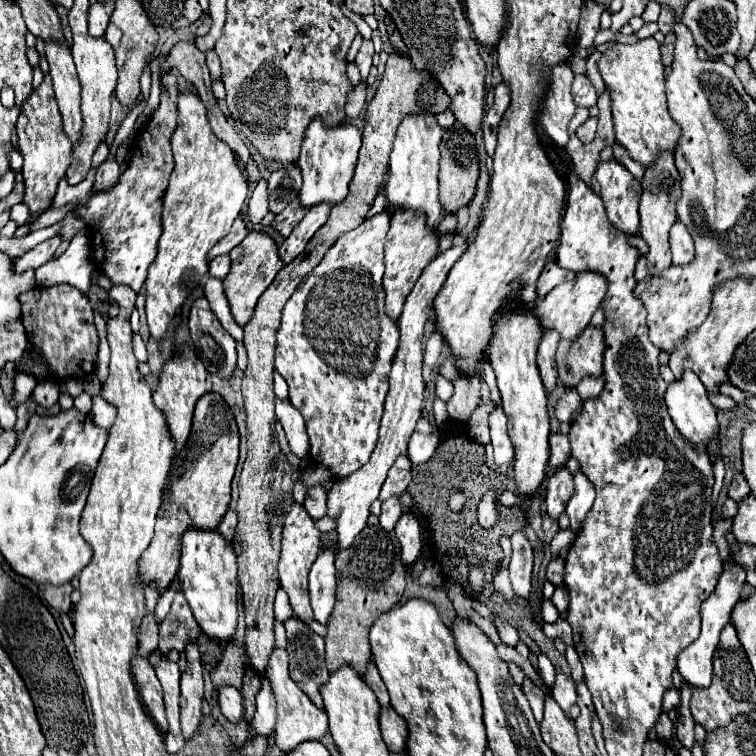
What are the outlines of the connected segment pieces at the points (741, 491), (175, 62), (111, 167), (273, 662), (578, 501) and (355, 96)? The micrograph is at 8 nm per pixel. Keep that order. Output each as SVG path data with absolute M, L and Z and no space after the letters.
M736 474L736 478L734 478L732 484L730 484L728 496L730 496L734 502L742 502L748 494L750 494L750 486L748 486L748 482L744 480L742 474Z
M180 41L170 48L170 52L160 62L160 70L170 70L170 68L178 68L178 72L184 74L184 78L196 86L198 96L202 100L208 102L212 98L210 72L206 66L206 58L194 43Z
M106 160L96 170L96 184L94 186L96 186L96 190L104 192L104 190L114 188L118 184L118 180L120 180L120 168L118 168L116 160Z
M274 648L268 668L266 668L266 676L272 682L272 690L278 702L278 722L276 722L276 746L288 754L292 752L298 744L306 742L306 740L320 740L326 732L328 732L328 714L324 710L320 710L318 706L312 704L312 700L296 686L296 682L290 678L288 674L288 654L282 648Z
M582 472L574 474L574 484L576 484L576 492L570 498L570 504L566 504L566 514L570 518L572 532L578 532L592 510L596 490L594 490L594 484Z
M360 82L348 96L348 102L346 102L346 114L348 118L358 118L362 108L366 104L366 84Z

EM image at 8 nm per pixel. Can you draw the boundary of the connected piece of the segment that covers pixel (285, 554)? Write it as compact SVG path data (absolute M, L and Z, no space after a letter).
M294 504L286 516L286 524L282 532L282 552L280 552L280 562L278 562L278 574L280 574L280 586L290 596L294 616L306 624L314 620L310 598L308 598L308 572L316 560L318 548L320 548L320 532L314 528L314 520L308 516L308 512L304 512L304 506Z

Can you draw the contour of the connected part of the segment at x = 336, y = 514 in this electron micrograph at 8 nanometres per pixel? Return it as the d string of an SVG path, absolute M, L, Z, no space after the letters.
M466 240L460 246L450 246L448 250L440 252L422 272L422 276L418 278L414 290L410 292L410 296L406 298L404 304L404 312L400 318L400 346L398 352L394 356L392 362L392 370L390 370L390 390L386 396L386 404L384 404L384 416L382 416L382 424L380 424L380 438L376 442L376 448L368 460L368 464L364 464L362 468L358 468L354 474L340 478L332 484L330 492L328 492L328 518L334 520L336 524L336 532L338 532L338 550L350 548L350 544L354 542L354 538L368 526L368 518L370 518L370 506L372 502L378 498L380 488L386 480L386 474L390 470L390 466L394 464L394 460L400 454L406 454L408 448L408 440L410 434L416 428L416 422L422 416L422 402L424 402L424 378L422 378L422 336L424 336L424 324L428 322L432 310L434 310L434 298L438 296L440 288L444 286L448 272L452 270L452 266L456 264L456 260L466 252L468 244L472 242Z

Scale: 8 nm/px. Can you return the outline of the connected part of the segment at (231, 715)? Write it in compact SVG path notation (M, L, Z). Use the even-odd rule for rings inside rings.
M234 686L218 688L218 704L220 712L228 718L228 722L236 724L242 720L242 696Z

